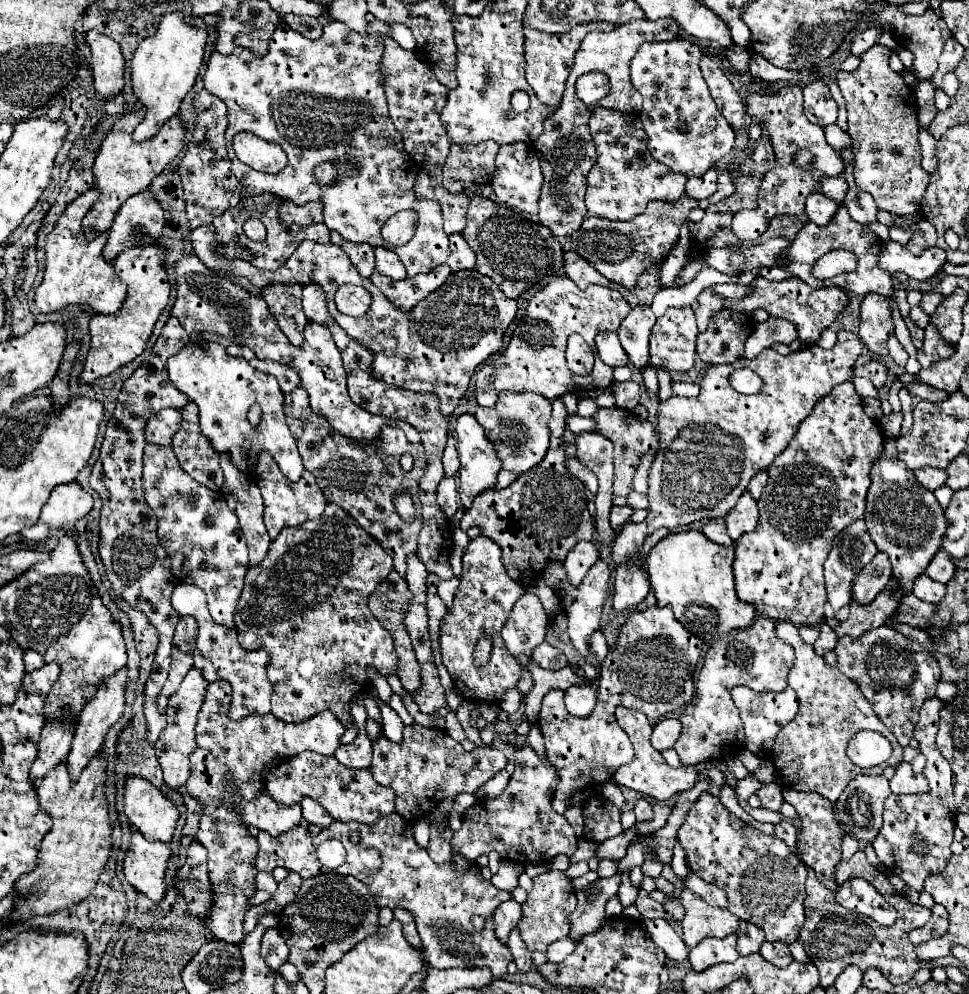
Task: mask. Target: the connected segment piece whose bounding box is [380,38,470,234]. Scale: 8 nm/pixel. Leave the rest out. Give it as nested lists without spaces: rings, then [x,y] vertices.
[[[390,38],[384,40],[380,72],[384,80],[390,118],[396,130],[402,134],[406,154],[412,156],[412,160],[420,168],[416,178],[416,196],[420,200],[434,200],[442,206],[446,234],[462,232],[462,226],[466,226],[466,208],[470,204],[470,196],[466,192],[452,194],[442,186],[442,164],[446,162],[446,156],[450,152],[450,138],[440,120],[440,112],[446,104],[448,90],[436,80],[432,68],[428,68],[422,60],[418,60],[414,52],[400,48],[400,44],[396,44]]]

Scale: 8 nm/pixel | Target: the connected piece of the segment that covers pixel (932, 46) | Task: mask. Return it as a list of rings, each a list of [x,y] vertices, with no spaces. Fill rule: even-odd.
[[[884,4],[882,12],[874,14],[874,26],[884,28],[886,24],[890,26],[890,32],[896,38],[898,46],[902,46],[914,54],[916,78],[930,80],[932,74],[938,70],[938,56],[940,56],[942,46],[944,46],[944,36],[946,36],[946,40],[948,40],[948,36],[952,36],[950,30],[946,28],[944,20],[940,16],[936,16],[932,8],[928,8],[922,16],[910,16],[910,14],[904,14],[900,10],[900,6],[896,6],[896,4]]]

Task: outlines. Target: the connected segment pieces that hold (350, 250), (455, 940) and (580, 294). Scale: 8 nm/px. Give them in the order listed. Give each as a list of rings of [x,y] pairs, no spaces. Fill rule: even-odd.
[[[330,232],[330,240],[338,246],[342,246],[342,250],[350,256],[352,264],[358,268],[358,272],[362,276],[370,276],[374,272],[376,260],[374,260],[374,248],[370,244],[354,244],[354,242],[346,242],[338,232]]]
[[[390,814],[390,816],[384,816],[382,820],[378,820],[376,824],[372,824],[372,826],[368,826],[368,824],[358,824],[358,822],[338,822],[338,836],[334,836],[334,838],[338,838],[342,844],[344,844],[344,848],[346,848],[346,852],[348,852],[348,856],[346,856],[346,862],[338,868],[340,870],[340,874],[350,874],[350,876],[356,876],[356,878],[360,878],[368,888],[370,888],[370,892],[374,894],[374,900],[376,900],[376,904],[378,904],[378,908],[384,908],[384,906],[388,906],[388,908],[396,908],[396,906],[400,906],[400,908],[406,908],[406,910],[410,910],[412,914],[414,914],[414,918],[416,918],[416,924],[420,926],[420,940],[422,940],[422,954],[424,954],[424,958],[426,958],[426,962],[430,964],[430,966],[434,966],[434,968],[488,968],[490,972],[492,972],[492,976],[494,978],[504,978],[506,976],[506,968],[508,968],[508,964],[512,962],[512,954],[510,954],[510,950],[508,950],[508,946],[504,944],[504,942],[500,942],[498,938],[496,938],[496,934],[494,934],[494,920],[492,920],[492,912],[504,902],[504,900],[510,900],[512,896],[510,896],[510,892],[506,892],[506,890],[498,890],[498,888],[494,888],[490,882],[486,882],[486,880],[482,880],[482,876],[480,876],[480,870],[478,870],[478,866],[476,864],[470,864],[468,860],[462,860],[460,856],[452,856],[452,860],[448,862],[448,864],[444,864],[444,866],[436,866],[432,860],[430,860],[430,856],[428,856],[428,852],[424,850],[424,848],[420,848],[416,842],[414,842],[414,836],[412,836],[412,824],[410,822],[406,822],[406,820],[402,820],[402,816],[398,816],[398,814]],[[352,832],[358,832],[360,834],[360,842],[352,842],[350,840],[350,834]],[[364,848],[376,848],[376,850],[380,850],[380,856],[382,856],[382,874],[368,874],[364,868],[362,868],[362,864],[360,864],[360,860],[358,860],[358,852],[360,850],[364,850]],[[474,914],[478,914],[478,916],[484,916],[486,918],[486,928],[482,930],[482,932],[474,932],[472,930],[472,924],[470,924],[470,918],[474,916]]]
[[[558,276],[558,278],[554,278],[548,286],[544,286],[542,290],[538,290],[536,294],[534,294],[534,298],[528,302],[528,306],[526,306],[526,314],[524,314],[524,318],[518,322],[518,326],[516,326],[516,330],[514,330],[514,334],[512,334],[512,338],[510,338],[510,344],[508,344],[508,348],[490,364],[490,366],[482,366],[478,372],[476,372],[476,402],[480,404],[480,406],[492,406],[494,402],[496,402],[496,398],[498,398],[498,392],[502,392],[502,390],[512,390],[512,392],[536,392],[536,394],[542,394],[544,398],[548,398],[548,400],[556,400],[556,398],[560,398],[560,396],[564,396],[564,394],[568,394],[568,392],[586,392],[586,390],[592,390],[592,388],[602,388],[602,386],[610,386],[612,382],[614,382],[614,378],[612,378],[612,368],[610,366],[606,366],[598,356],[596,356],[596,344],[594,344],[594,338],[596,338],[596,334],[598,332],[604,332],[604,330],[618,330],[618,326],[620,326],[620,322],[628,316],[628,312],[630,312],[630,304],[622,298],[622,294],[618,292],[618,290],[612,290],[612,288],[602,288],[602,286],[588,286],[586,290],[580,290],[578,286],[574,286],[574,282],[570,280],[570,278],[566,278],[566,276]],[[570,334],[580,334],[588,344],[590,344],[590,348],[594,350],[594,356],[596,356],[596,362],[594,362],[594,370],[592,370],[592,374],[590,376],[576,376],[576,374],[572,374],[570,370],[568,370],[568,366],[566,366],[566,360],[564,360],[564,352],[566,352],[566,340],[568,340],[568,336]]]

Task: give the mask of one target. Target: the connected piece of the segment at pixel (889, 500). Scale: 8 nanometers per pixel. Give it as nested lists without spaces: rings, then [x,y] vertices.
[[[882,454],[872,466],[870,480],[872,484],[866,498],[864,522],[876,548],[888,554],[892,564],[892,582],[900,596],[904,596],[912,592],[914,580],[926,572],[928,562],[940,550],[946,532],[944,508],[938,504],[934,492],[922,488],[914,472],[908,470],[898,458],[888,458]]]

